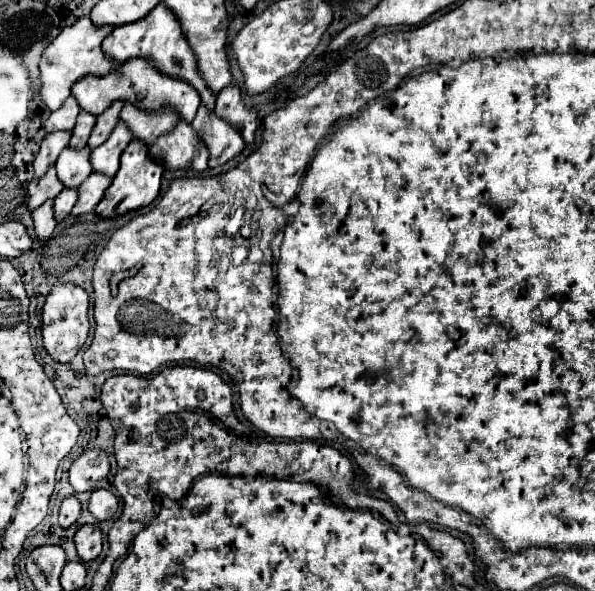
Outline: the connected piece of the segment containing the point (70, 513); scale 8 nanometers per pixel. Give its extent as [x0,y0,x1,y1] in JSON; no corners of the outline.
[60,497,80,527]

